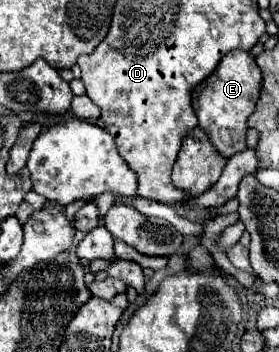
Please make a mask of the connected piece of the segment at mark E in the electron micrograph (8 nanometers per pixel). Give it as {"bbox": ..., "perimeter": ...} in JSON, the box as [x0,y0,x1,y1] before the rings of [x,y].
{"bbox":[198,51,262,159],"perimeter":[[[230,51],[218,63],[216,71],[198,87],[198,125],[226,159],[246,149],[246,119],[256,107],[260,89],[262,71],[256,65],[254,55],[246,51]]]}

